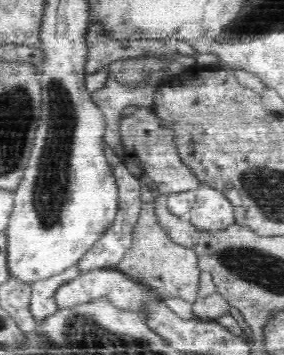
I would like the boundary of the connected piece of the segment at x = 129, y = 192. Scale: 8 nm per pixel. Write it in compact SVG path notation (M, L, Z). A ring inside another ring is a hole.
M106 145L105 149L109 163L114 171L115 180L119 185L119 210L117 218L115 218L115 222L113 222L113 226L111 226L111 228L103 234L102 238L91 247L91 250L79 260L77 266L79 266L80 269L114 268L121 258L123 258L123 255L131 248L132 234L142 209L141 182L132 169L130 169L129 161L119 157L118 154L113 151L111 146Z

